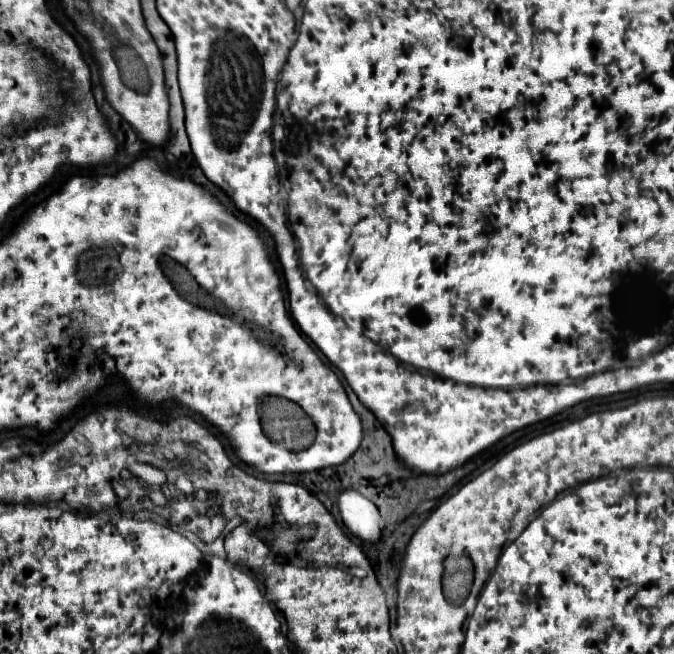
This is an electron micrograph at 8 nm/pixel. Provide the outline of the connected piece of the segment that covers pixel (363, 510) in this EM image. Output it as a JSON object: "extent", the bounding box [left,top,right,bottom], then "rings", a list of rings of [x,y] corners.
{"extent":[338,491,386,543],"rings":[[[344,491],[338,499],[344,525],[364,543],[380,541],[386,521],[380,517],[376,505],[358,491]]]}

